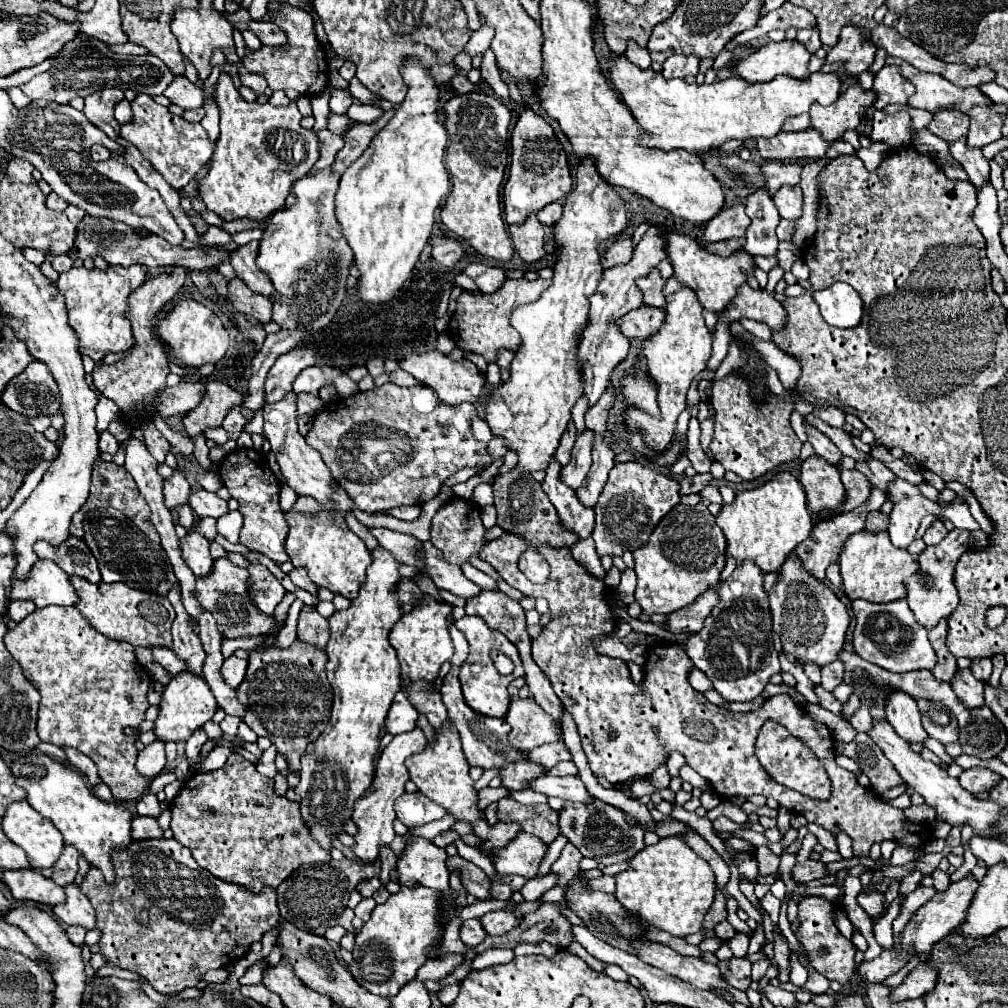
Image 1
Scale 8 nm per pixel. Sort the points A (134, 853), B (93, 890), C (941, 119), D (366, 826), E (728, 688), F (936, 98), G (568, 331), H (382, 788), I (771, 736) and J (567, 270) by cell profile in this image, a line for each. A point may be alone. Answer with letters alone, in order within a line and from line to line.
A B
C
D H
E
F
G J
I

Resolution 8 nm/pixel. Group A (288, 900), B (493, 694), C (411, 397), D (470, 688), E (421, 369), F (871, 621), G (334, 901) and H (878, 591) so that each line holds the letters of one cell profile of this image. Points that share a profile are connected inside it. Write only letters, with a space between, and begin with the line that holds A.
A G
B D
C
E
F
H

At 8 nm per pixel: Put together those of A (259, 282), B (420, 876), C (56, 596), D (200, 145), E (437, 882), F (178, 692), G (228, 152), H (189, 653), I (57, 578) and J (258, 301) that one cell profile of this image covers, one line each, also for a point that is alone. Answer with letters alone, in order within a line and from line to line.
A
B E
C I
D
F
G
H
J

